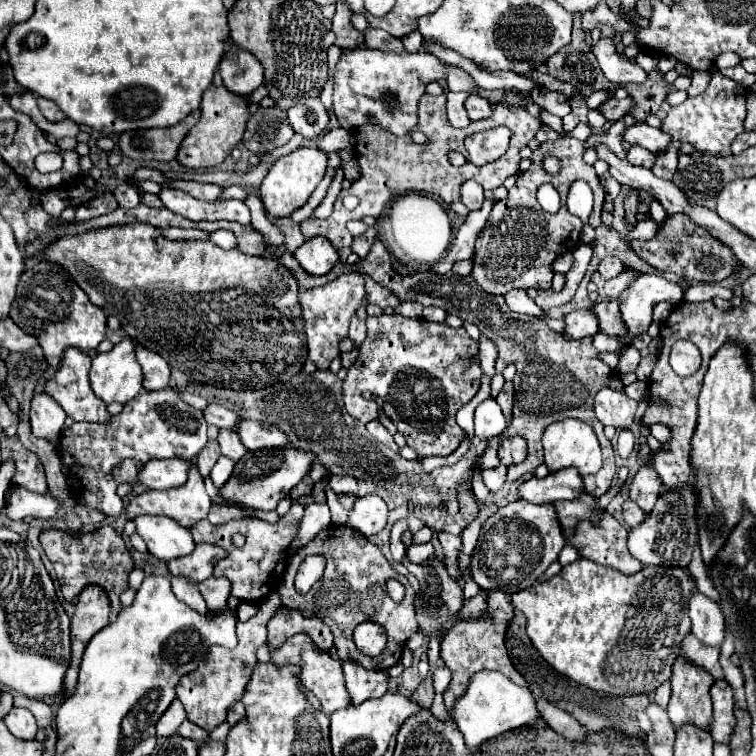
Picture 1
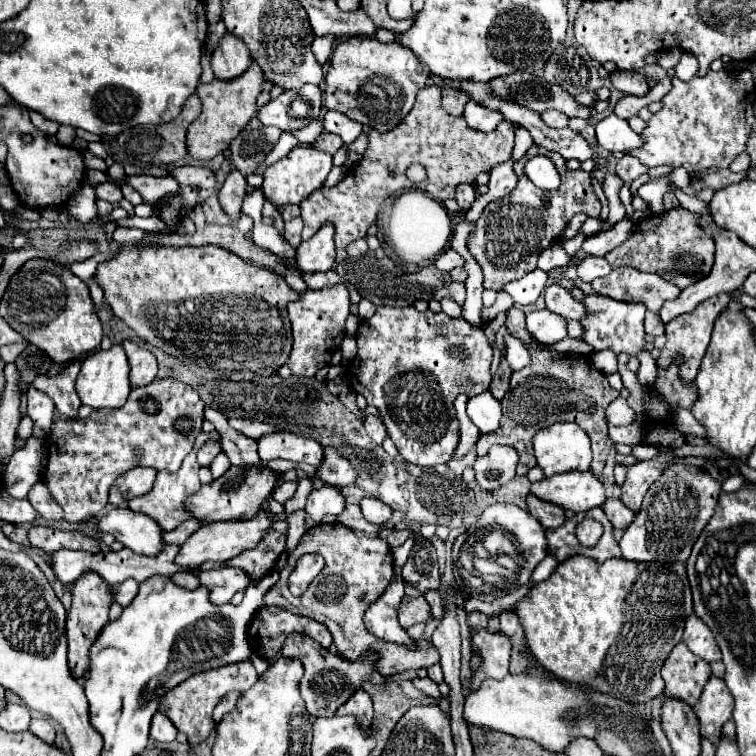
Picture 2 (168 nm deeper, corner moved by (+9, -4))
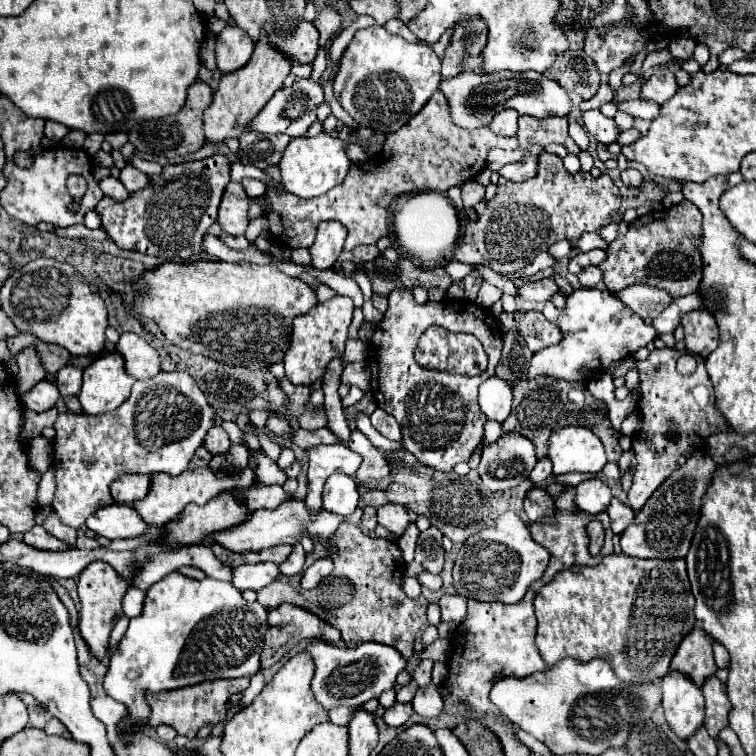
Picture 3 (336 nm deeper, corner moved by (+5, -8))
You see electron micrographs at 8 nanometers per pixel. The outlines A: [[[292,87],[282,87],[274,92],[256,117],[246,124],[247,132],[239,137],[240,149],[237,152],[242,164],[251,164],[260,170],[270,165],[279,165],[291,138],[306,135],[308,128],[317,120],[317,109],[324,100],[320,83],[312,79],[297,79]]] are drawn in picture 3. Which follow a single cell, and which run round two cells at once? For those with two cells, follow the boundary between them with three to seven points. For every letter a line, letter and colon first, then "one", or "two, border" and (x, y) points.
A: two, border (247, 132), (253, 131), (264, 135), (284, 133), (291, 137)

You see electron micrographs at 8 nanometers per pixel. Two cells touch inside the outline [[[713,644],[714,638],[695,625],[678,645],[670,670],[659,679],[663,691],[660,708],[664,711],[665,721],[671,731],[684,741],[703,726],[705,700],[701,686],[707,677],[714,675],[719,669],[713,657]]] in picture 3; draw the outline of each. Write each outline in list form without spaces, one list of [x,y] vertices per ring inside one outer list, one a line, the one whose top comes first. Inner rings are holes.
[[[695,625],[678,645],[671,669],[686,672],[696,685],[702,686],[719,669],[713,657],[713,644],[714,638]]]
[[[671,668],[659,683],[663,691],[660,708],[664,711],[665,721],[678,738],[686,741],[703,726],[705,700],[702,688],[686,672]]]

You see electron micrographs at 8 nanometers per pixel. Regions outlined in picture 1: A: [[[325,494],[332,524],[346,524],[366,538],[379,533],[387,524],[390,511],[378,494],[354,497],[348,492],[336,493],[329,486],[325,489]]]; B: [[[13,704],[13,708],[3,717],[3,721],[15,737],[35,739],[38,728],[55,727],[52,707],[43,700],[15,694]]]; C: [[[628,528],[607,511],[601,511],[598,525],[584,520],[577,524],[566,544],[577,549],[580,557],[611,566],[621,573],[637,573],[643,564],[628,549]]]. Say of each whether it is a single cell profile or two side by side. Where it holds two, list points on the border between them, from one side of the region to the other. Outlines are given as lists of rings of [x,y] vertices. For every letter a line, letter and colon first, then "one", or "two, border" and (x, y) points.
A: two, border (355, 497), (349, 511), (346, 524)
B: two, border (14, 706), (25, 707), (33, 715), (38, 727)
C: one

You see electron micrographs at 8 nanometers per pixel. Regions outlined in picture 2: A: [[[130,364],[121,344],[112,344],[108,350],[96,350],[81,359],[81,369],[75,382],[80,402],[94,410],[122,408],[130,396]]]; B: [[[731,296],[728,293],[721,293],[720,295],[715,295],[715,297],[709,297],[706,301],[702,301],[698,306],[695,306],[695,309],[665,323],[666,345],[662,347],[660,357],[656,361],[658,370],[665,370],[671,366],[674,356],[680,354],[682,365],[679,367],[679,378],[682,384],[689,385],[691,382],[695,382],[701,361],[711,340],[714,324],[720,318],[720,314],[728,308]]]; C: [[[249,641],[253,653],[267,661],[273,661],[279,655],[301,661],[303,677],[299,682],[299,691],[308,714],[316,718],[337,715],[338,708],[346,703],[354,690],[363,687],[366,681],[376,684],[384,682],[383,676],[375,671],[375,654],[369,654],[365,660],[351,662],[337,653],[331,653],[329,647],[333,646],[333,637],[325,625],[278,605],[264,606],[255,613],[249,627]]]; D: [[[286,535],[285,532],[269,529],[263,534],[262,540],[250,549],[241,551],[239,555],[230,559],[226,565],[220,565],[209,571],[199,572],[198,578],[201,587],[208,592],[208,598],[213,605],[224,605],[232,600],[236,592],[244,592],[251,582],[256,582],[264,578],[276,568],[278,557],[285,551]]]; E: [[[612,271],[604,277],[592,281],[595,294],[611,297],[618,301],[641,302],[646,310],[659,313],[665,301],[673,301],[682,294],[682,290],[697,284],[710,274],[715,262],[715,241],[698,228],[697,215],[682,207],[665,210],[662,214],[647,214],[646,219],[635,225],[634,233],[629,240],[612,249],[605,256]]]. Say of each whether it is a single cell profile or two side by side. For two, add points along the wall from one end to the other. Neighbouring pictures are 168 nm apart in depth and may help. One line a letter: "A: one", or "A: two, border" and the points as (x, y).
A: one
B: one
C: two, border (328, 649), (302, 632), (291, 632), (284, 639), (280, 654)
D: two, border (226, 565), (239, 568), (250, 582)
E: two, border (612, 268), (627, 265), (638, 270), (653, 272), (675, 284), (681, 290)

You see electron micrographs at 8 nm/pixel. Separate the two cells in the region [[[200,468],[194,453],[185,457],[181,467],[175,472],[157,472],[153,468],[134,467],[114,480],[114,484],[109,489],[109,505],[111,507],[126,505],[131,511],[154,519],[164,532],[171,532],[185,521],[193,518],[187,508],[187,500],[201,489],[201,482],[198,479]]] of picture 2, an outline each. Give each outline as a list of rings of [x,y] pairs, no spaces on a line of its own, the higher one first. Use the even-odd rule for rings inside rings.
[[[190,453],[189,456],[182,460],[181,467],[175,472],[157,472],[153,489],[144,495],[133,497],[126,506],[135,513],[154,519],[164,532],[177,529],[179,525],[193,518],[187,508],[187,500],[201,489],[201,482],[198,479],[200,468],[200,464],[196,461],[196,455]]]
[[[138,466],[122,473],[121,477],[114,480],[114,484],[109,489],[108,501],[111,507],[127,505],[133,497],[139,497],[153,489],[157,470]]]

